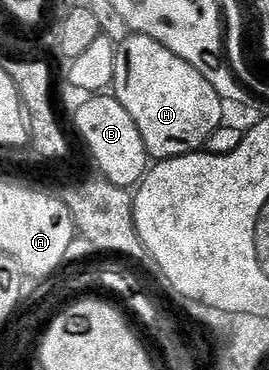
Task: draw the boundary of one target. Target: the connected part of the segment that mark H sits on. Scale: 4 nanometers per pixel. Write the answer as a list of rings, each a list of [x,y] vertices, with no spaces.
[[[128,34],[118,46],[113,95],[121,102],[121,106],[125,106],[125,110],[129,110],[129,118],[137,122],[137,130],[141,130],[148,157],[158,162],[200,151],[206,145],[209,134],[213,134],[213,130],[223,127],[225,123],[225,101],[217,94],[217,90],[209,86],[207,79],[193,65],[149,36]]]

